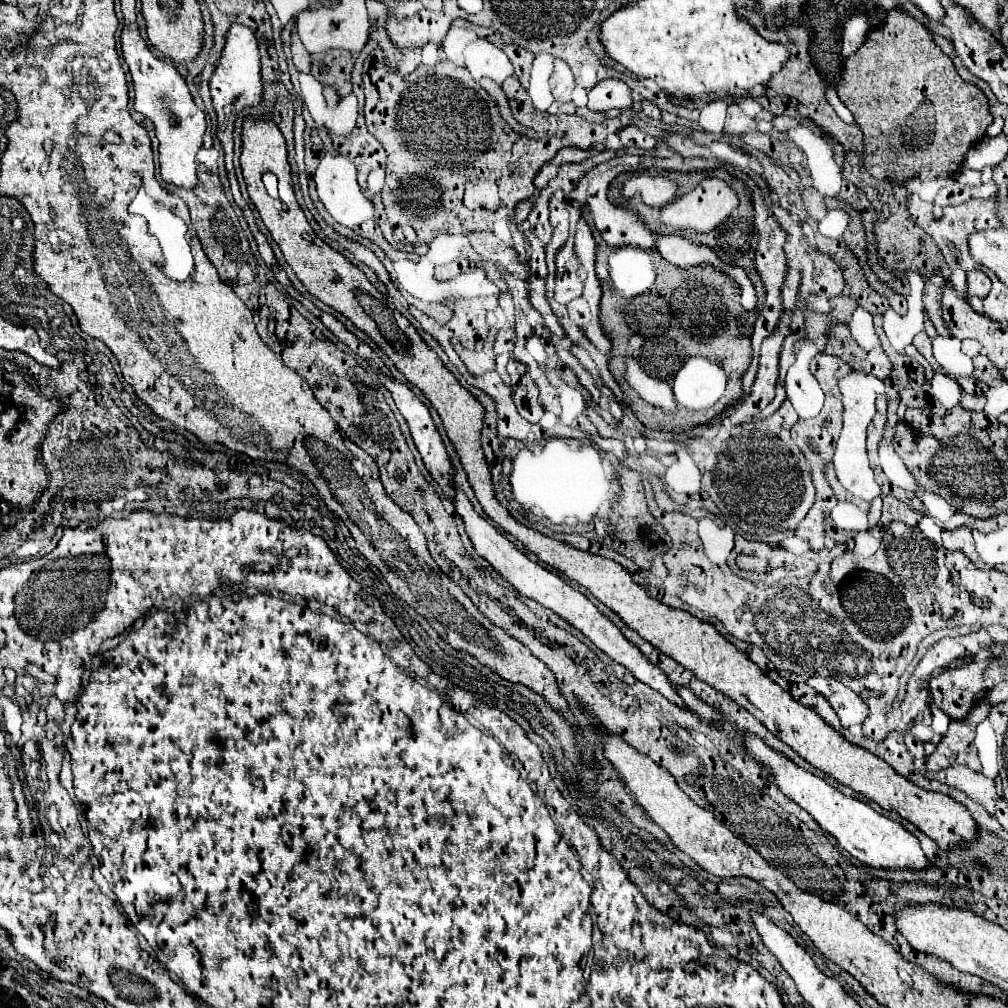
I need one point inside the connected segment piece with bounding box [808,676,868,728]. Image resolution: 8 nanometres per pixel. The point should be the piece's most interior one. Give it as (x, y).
(851, 709)

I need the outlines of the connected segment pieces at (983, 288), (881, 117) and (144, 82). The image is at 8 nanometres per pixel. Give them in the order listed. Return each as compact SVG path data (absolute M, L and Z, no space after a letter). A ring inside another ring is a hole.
M972 270L968 276L968 294L984 298L990 292L990 278L982 270Z
M896 8L886 12L884 26L872 30L858 52L846 60L838 84L838 96L864 132L866 168L870 170L878 166L888 178L898 182L904 182L910 176L936 180L954 174L962 166L970 146L986 134L986 128L994 120L984 92L960 78L952 60L936 46L930 30L910 14Z
M124 28L124 34L122 34L122 54L124 54L124 62L128 64L130 68L130 76L132 76L132 82L134 82L134 108L136 112L144 114L146 118L152 120L154 124L154 130L156 130L156 138L160 142L158 146L158 160L160 160L160 174L162 174L162 180L166 184L174 184L174 186L180 186L180 188L186 188L186 190L194 190L198 186L198 176L196 176L196 154L198 150L202 148L202 140L204 140L204 132L206 132L206 120L204 120L204 112L200 112L188 92L188 86L184 82L184 78L176 72L176 68L168 62L158 62L158 58L148 50L146 42L142 40L140 32L130 32L128 28Z

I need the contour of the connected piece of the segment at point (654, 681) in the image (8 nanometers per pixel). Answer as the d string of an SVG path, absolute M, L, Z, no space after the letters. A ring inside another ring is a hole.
M456 490L454 508L456 508L456 512L462 516L462 520L464 520L466 534L470 536L470 540L472 540L472 544L474 544L474 550L476 550L482 558L486 558L486 560L494 566L494 570L498 570L522 596L532 598L532 600L536 600L538 604L542 604L544 608L548 608L548 610L556 612L558 616L562 616L566 622L570 622L574 628L578 628L586 638L590 638L602 652L606 652L614 662L626 666L640 682L652 686L656 692L660 692L662 696L666 696L670 702L674 702L674 704L678 704L680 708L684 708L684 706L682 706L682 698L678 698L678 694L676 694L672 682L668 680L668 676L666 676L656 664L648 662L648 660L640 654L640 650L638 650L634 644L630 644L630 642L622 636L622 632L620 632L606 616L602 616L602 614L596 610L596 606L594 606L584 594L580 594L578 590L570 588L558 574L546 570L544 566L540 566L540 564L536 564L536 562L532 562L532 560L528 560L524 552L520 552L510 540L504 538L504 534L500 534L500 530L492 528L484 518L480 518L480 516L474 512L472 504L468 502L468 498L464 496L462 490Z

